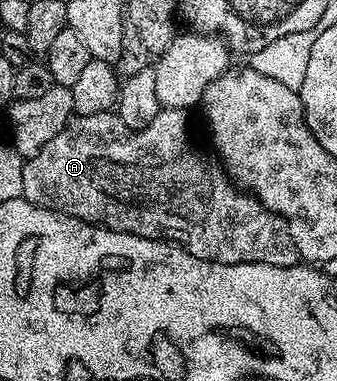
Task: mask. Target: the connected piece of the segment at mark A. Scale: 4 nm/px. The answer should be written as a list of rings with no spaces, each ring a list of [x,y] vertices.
[[[160,108],[157,116],[153,116],[153,120],[149,124],[145,124],[145,128],[140,130],[131,130],[124,122],[118,121],[114,113],[94,114],[93,116],[80,114],[72,117],[67,127],[61,132],[57,132],[57,136],[53,136],[53,140],[49,140],[49,144],[45,144],[45,148],[41,148],[41,152],[37,152],[37,156],[24,161],[23,175],[21,176],[22,197],[28,198],[29,201],[41,208],[49,208],[59,214],[68,214],[74,218],[80,218],[83,222],[102,223],[108,230],[116,230],[122,234],[132,234],[142,238],[158,238],[164,242],[182,246],[183,249],[201,260],[220,262],[221,264],[300,265],[301,259],[297,252],[297,244],[293,244],[293,236],[289,236],[289,228],[283,217],[280,214],[274,214],[271,210],[266,210],[253,195],[248,194],[246,190],[239,189],[228,178],[226,170],[218,161],[212,160],[210,162],[209,159],[199,155],[198,148],[191,146],[191,138],[187,135],[187,117],[189,117],[188,111]]]

